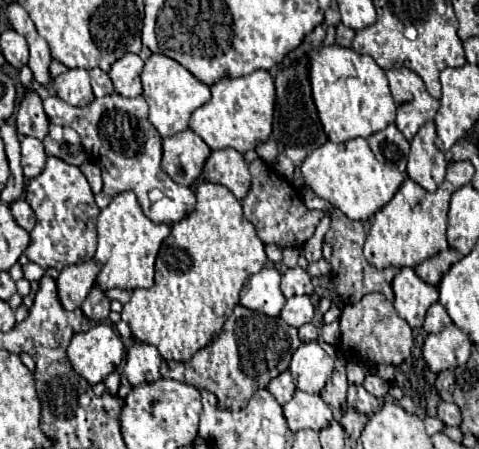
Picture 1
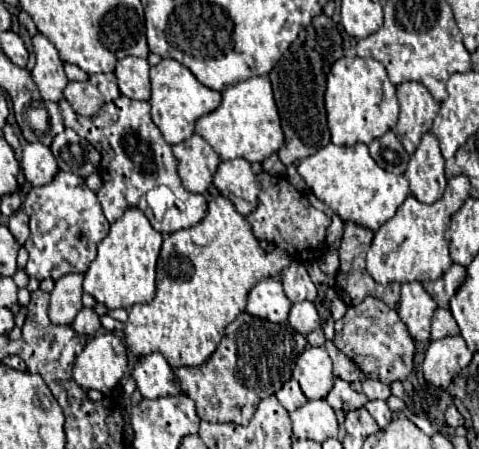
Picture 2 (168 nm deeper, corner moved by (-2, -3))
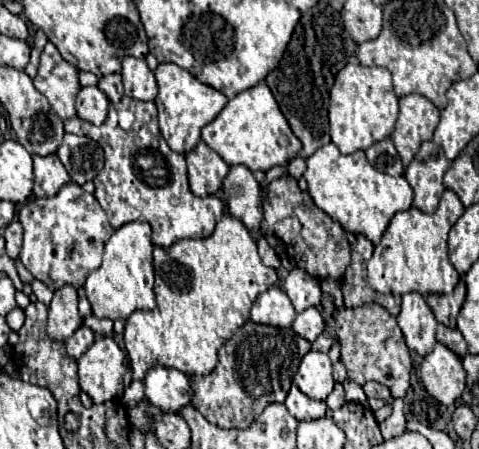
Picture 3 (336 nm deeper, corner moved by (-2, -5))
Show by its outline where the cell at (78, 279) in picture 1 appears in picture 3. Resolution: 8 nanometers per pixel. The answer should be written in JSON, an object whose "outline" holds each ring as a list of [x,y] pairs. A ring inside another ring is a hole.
{"outline":[[[63,286],[55,290],[49,306],[49,324],[47,334],[51,340],[67,342],[73,332],[83,324],[77,312],[77,290],[73,286]]]}

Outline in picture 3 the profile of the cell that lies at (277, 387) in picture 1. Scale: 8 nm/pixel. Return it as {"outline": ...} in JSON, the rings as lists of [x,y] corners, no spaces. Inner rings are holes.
{"outline":[[[295,384],[291,386],[285,406],[289,408],[289,412],[297,418],[297,420],[317,420],[325,416],[327,404],[321,400],[311,400],[309,396],[305,396]]]}

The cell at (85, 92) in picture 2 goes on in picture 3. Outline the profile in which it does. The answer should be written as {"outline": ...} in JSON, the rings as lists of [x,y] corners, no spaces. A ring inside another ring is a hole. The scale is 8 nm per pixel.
{"outline":[[[85,86],[77,94],[77,116],[91,122],[91,124],[103,124],[107,118],[109,100],[103,96],[103,90],[97,86]]]}

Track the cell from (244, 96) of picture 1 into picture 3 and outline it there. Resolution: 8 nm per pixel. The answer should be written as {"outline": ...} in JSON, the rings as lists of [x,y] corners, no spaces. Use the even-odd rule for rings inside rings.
{"outline":[[[263,82],[229,100],[219,116],[203,128],[203,142],[213,148],[227,164],[243,164],[249,170],[263,172],[273,166],[287,164],[301,150],[301,142],[291,132],[289,122],[281,114],[271,90]]]}

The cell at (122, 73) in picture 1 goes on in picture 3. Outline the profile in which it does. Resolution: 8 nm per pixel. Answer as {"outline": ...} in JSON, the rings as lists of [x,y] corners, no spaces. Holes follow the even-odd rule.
{"outline":[[[125,56],[121,76],[125,94],[133,100],[153,100],[157,96],[157,82],[145,60]]]}

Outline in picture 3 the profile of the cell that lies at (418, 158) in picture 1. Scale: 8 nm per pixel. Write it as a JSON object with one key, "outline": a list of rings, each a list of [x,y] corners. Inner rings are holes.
{"outline":[[[423,142],[421,150],[411,160],[405,178],[411,184],[415,198],[413,206],[421,212],[435,212],[443,188],[443,174],[449,168],[449,160],[443,156],[441,146],[435,142]]]}

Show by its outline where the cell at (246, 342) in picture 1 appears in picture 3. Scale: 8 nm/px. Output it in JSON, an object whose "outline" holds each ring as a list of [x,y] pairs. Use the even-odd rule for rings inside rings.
{"outline":[[[255,322],[241,326],[219,350],[219,364],[207,376],[191,376],[193,406],[219,428],[247,428],[271,402],[285,402],[299,360],[311,344],[291,328],[273,328]]]}

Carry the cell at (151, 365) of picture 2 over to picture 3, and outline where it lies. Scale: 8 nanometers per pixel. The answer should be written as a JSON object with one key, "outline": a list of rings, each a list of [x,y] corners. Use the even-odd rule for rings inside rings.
{"outline":[[[151,368],[145,376],[145,398],[163,412],[181,412],[191,404],[189,378],[175,368]]]}

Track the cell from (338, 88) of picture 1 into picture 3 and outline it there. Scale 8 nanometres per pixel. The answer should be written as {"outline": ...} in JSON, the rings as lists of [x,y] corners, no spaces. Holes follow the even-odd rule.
{"outline":[[[347,64],[335,78],[329,102],[331,142],[341,154],[367,150],[371,144],[389,138],[397,120],[397,96],[393,92],[387,68],[369,68],[363,64]]]}

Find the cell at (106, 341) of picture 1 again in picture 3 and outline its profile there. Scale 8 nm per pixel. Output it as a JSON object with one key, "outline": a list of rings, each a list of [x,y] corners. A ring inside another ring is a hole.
{"outline":[[[97,336],[93,346],[77,360],[79,386],[95,404],[123,398],[123,374],[127,372],[127,356],[111,336]]]}

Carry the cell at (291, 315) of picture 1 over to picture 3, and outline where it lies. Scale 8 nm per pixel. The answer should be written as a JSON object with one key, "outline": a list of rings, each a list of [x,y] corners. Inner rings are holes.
{"outline":[[[307,308],[305,312],[297,314],[297,318],[293,322],[293,330],[309,342],[313,342],[323,332],[323,328],[325,328],[325,322],[317,308]]]}

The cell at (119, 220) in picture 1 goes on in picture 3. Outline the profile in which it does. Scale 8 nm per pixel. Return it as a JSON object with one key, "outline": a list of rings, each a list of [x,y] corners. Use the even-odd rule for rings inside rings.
{"outline":[[[129,222],[115,230],[115,234],[105,244],[103,264],[87,276],[87,300],[97,318],[127,320],[135,310],[153,310],[153,242],[151,226],[145,222]]]}

